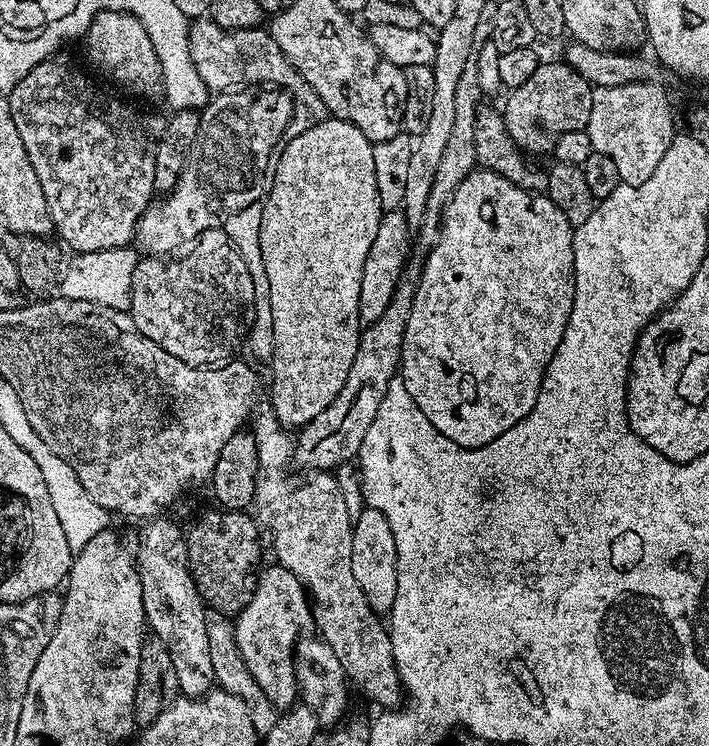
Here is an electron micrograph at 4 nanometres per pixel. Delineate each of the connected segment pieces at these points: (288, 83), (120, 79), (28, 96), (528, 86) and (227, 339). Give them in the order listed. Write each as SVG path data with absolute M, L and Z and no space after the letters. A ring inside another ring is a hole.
M196 18L188 29L188 45L194 70L198 70L202 82L206 82L213 93L226 92L237 86L275 86L287 92L292 97L292 117L284 131L288 140L306 134L310 126L318 126L329 119L328 107L322 98L318 98L310 82L298 74L286 54L278 50L278 42L274 42L271 31L259 27L231 32L215 24L211 18Z
M99 12L90 22L87 32L82 37L84 48L88 51L88 60L104 76L109 76L120 88L125 88L132 96L157 96L164 90L164 75L162 66L158 62L158 56L154 54L154 44L150 42L150 36L146 34L146 28L138 18L134 18L129 12Z
M49 58L43 64L34 66L26 78L14 86L14 90L7 93L10 114L14 118L14 126L18 126L18 138L22 138L22 146L26 146L26 154L34 166L34 174L42 182L42 194L46 194L46 206L50 210L50 218L55 235L60 235L66 243L73 249L73 253L81 252L101 252L111 248L123 248L133 243L136 227L142 218L144 211L149 204L153 203L156 187L154 186L154 162L156 161L156 142L158 139L157 129L152 129L152 120L148 116L143 116L136 108L131 108L128 104L123 104L116 96L107 96L104 92L99 92L86 77L80 72L75 72L72 68L67 68L64 64L59 64L59 59Z
M541 62L538 70L522 86L507 93L508 101L502 107L502 115L510 138L529 157L555 153L558 138L570 134L570 130L585 130L590 118L592 85L563 62L548 64Z
M223 227L208 228L187 249L188 256L179 258L140 258L136 261L132 279L132 306L130 315L134 326L150 342L162 346L166 354L174 354L187 364L216 366L229 358L245 343L249 327L254 318L254 278L242 262L242 254L228 237Z

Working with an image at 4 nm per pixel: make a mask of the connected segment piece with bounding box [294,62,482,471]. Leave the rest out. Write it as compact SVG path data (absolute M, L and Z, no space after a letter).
M469 62L462 70L462 78L458 78L458 90L454 90L454 126L450 129L446 150L443 151L438 170L434 173L434 186L430 186L430 198L426 198L426 214L418 229L420 237L417 240L415 237L410 259L404 265L400 281L396 283L394 296L390 298L390 304L386 306L382 316L361 331L353 365L350 366L346 383L339 390L337 397L309 424L299 429L295 437L294 460L297 465L308 468L304 470L333 471L349 463L351 457L357 457L362 439L370 430L370 424L386 396L390 382L397 377L406 322L410 318L416 283L424 272L426 254L432 251L440 236L440 221L444 218L444 208L450 202L450 198L454 198L454 190L458 190L460 183L477 167L474 154L474 122L476 113L482 107L480 99L482 93L478 86L478 70L475 63Z

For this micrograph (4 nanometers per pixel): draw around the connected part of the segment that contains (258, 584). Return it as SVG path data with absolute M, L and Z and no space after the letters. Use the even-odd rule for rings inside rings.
M279 566L266 568L255 577L254 587L251 589L248 600L235 617L236 645L242 654L242 662L246 662L246 670L250 670L250 674L254 674L254 682L258 682L258 686L262 686L262 694L266 694L266 698L270 698L270 702L277 710L287 710L293 707L298 700L296 667L292 657L296 651L297 640L307 633L304 632L307 628L313 627L312 606L303 584L300 583L297 576L290 574L290 570Z

